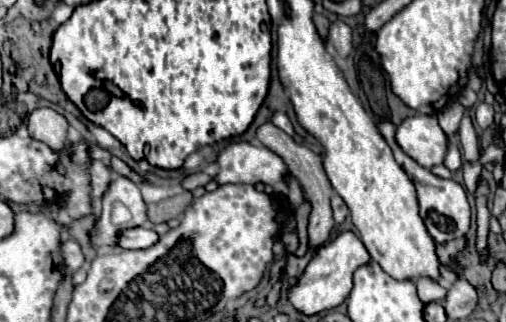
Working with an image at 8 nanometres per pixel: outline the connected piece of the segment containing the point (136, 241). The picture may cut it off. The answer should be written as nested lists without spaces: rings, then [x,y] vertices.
[[[135,227],[121,233],[119,245],[125,249],[147,249],[159,241],[159,235],[147,227]]]

